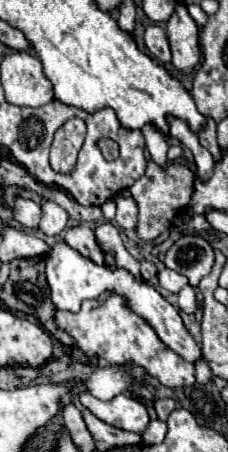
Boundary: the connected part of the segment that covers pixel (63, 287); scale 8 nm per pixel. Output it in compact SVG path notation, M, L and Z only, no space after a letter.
M64 241L54 243L48 249L48 253L44 255L44 261L46 261L46 281L48 281L50 297L52 297L52 303L54 303L56 309L78 311L78 307L80 307L80 303L84 299L96 299L104 291L114 291L114 293L126 297L128 307L134 313L138 313L140 317L144 317L152 325L152 329L158 333L158 337L162 339L162 343L168 349L172 349L174 353L178 353L182 359L186 359L190 363L198 363L202 359L200 347L194 341L194 337L188 333L188 329L184 327L178 309L172 307L154 287L140 285L126 269L110 271L108 267L100 267L96 263L90 263L90 259L86 259L84 255L80 255L78 251L74 251Z

